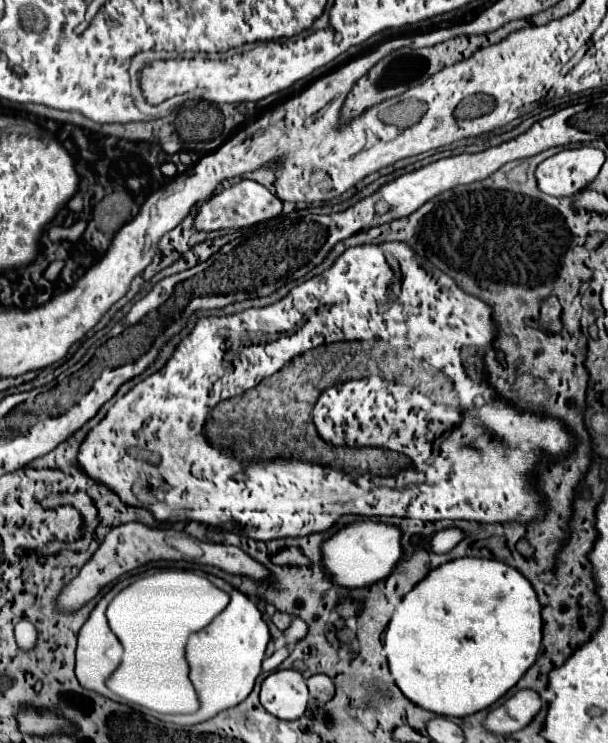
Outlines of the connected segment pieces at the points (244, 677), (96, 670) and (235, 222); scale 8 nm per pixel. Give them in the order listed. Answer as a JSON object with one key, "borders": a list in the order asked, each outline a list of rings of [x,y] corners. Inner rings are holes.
{"borders":[[[[209,575],[209,579],[219,589],[229,593],[231,601],[225,607],[225,611],[219,613],[219,617],[215,617],[215,621],[211,621],[211,625],[193,633],[193,637],[187,639],[185,657],[189,663],[189,679],[195,685],[201,707],[191,715],[159,715],[159,713],[155,713],[155,717],[163,719],[163,721],[171,721],[171,723],[179,723],[179,725],[195,725],[195,723],[207,721],[207,719],[215,717],[219,711],[225,711],[225,709],[241,703],[251,693],[255,679],[261,673],[261,661],[265,657],[265,649],[271,639],[269,625],[263,621],[257,605],[247,595],[239,593],[237,589],[233,589],[229,583],[225,583],[219,577]]],[[[115,587],[111,593],[107,593],[107,595],[97,603],[97,607],[91,611],[89,619],[85,621],[85,625],[83,625],[81,631],[79,631],[75,675],[77,675],[79,683],[81,683],[85,689],[95,691],[95,693],[99,693],[99,695],[103,695],[103,697],[109,697],[109,699],[113,699],[113,701],[115,701],[115,699],[119,701],[119,697],[115,697],[115,695],[107,689],[107,685],[105,685],[107,677],[119,667],[119,661],[121,661],[121,655],[123,655],[123,645],[119,643],[119,639],[115,637],[115,633],[109,629],[109,623],[107,623],[107,617],[105,617],[105,609],[107,609],[109,601],[113,599],[115,591],[117,591],[117,587]]],[[[243,179],[241,183],[223,189],[219,195],[211,197],[207,203],[203,203],[195,215],[195,227],[201,231],[217,231],[217,229],[241,229],[251,227],[259,221],[273,219],[281,213],[281,201],[277,195],[269,193],[263,185]]]]}

